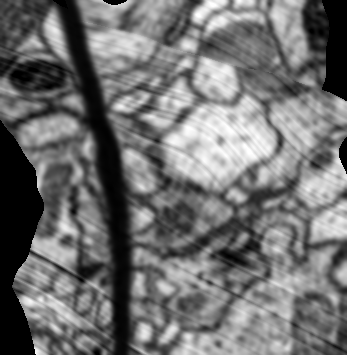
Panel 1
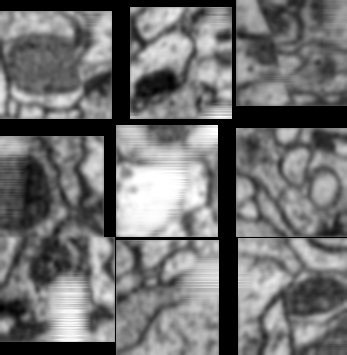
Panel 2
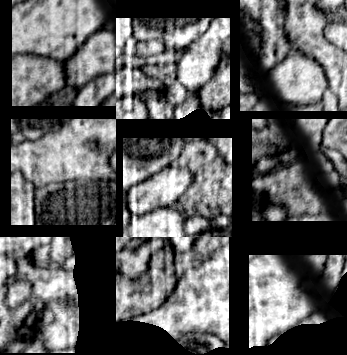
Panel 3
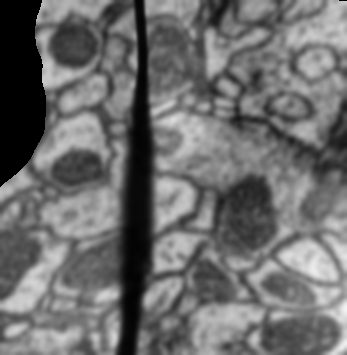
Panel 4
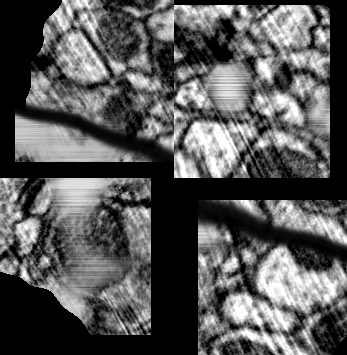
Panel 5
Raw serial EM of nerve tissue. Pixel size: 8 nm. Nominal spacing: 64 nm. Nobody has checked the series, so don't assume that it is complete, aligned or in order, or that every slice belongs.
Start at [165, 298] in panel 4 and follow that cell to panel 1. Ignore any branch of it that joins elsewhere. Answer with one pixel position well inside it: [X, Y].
[129, 102]

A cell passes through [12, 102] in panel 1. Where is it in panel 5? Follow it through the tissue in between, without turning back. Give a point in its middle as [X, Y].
[121, 40]

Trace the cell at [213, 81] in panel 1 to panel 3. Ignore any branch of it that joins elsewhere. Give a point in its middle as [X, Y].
[29, 80]

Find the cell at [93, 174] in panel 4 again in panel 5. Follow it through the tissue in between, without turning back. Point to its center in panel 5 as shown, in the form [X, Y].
[306, 266]

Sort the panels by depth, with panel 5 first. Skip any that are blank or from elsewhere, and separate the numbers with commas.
5, 4, 3, 2, 1

